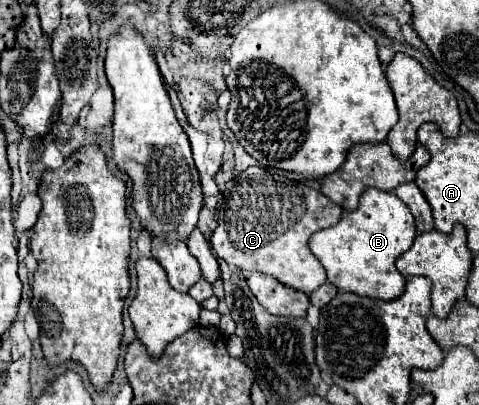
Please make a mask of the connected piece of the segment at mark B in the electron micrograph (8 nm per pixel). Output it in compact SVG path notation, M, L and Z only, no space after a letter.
M366 189L354 211L348 211L334 227L320 229L310 237L310 251L324 265L328 281L340 291L390 301L404 293L406 277L400 275L394 261L410 249L414 237L416 227L406 203L394 193Z

